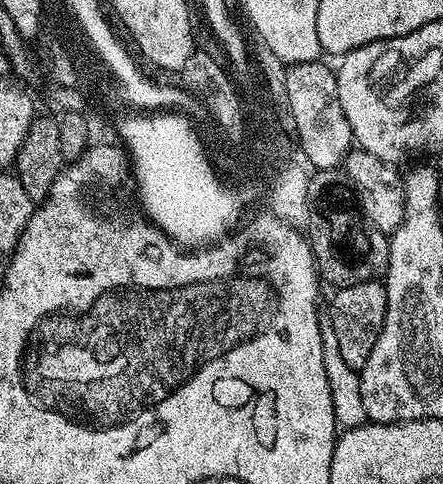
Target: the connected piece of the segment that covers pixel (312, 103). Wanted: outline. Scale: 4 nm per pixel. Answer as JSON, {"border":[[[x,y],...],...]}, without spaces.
{"border":[[[323,59],[287,65],[285,74],[287,97],[292,98],[296,114],[297,142],[301,146],[303,159],[313,164],[316,170],[336,170],[343,165],[344,157],[352,151],[354,141],[350,122],[338,102],[338,82],[333,65],[324,64]]]}

